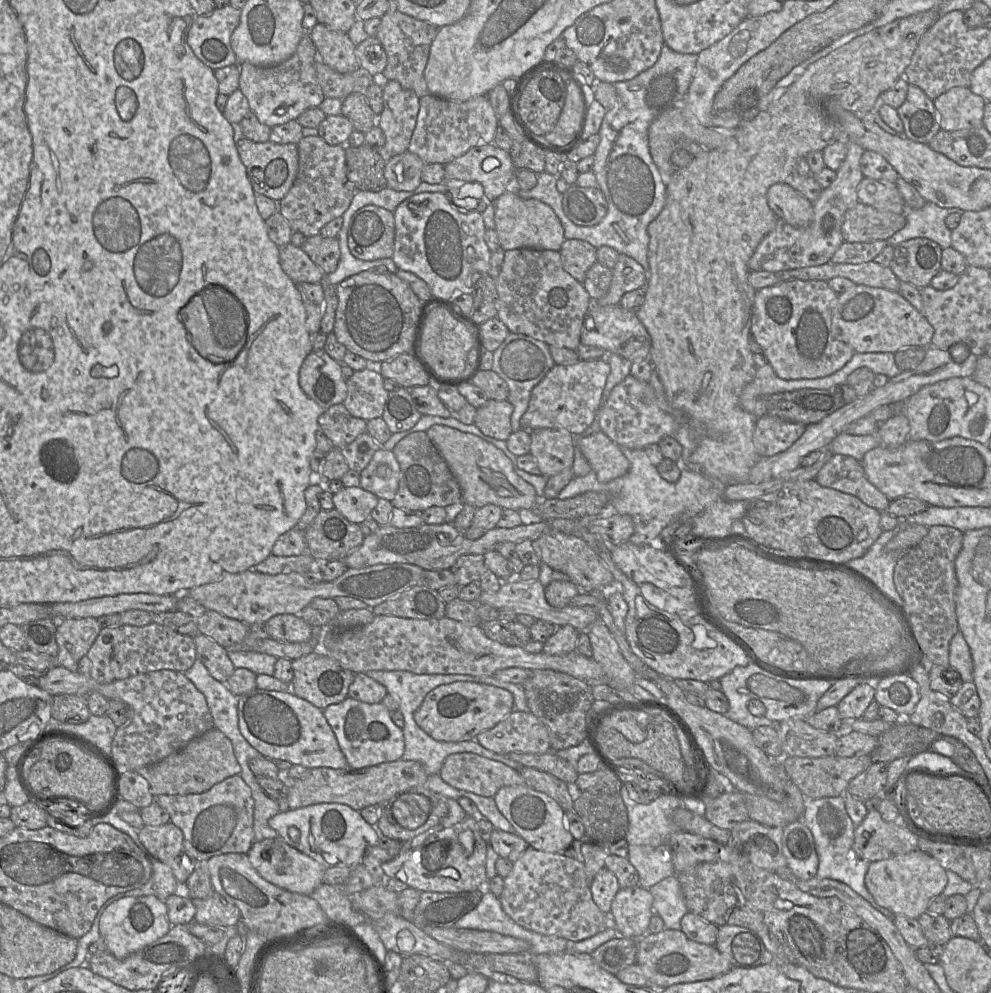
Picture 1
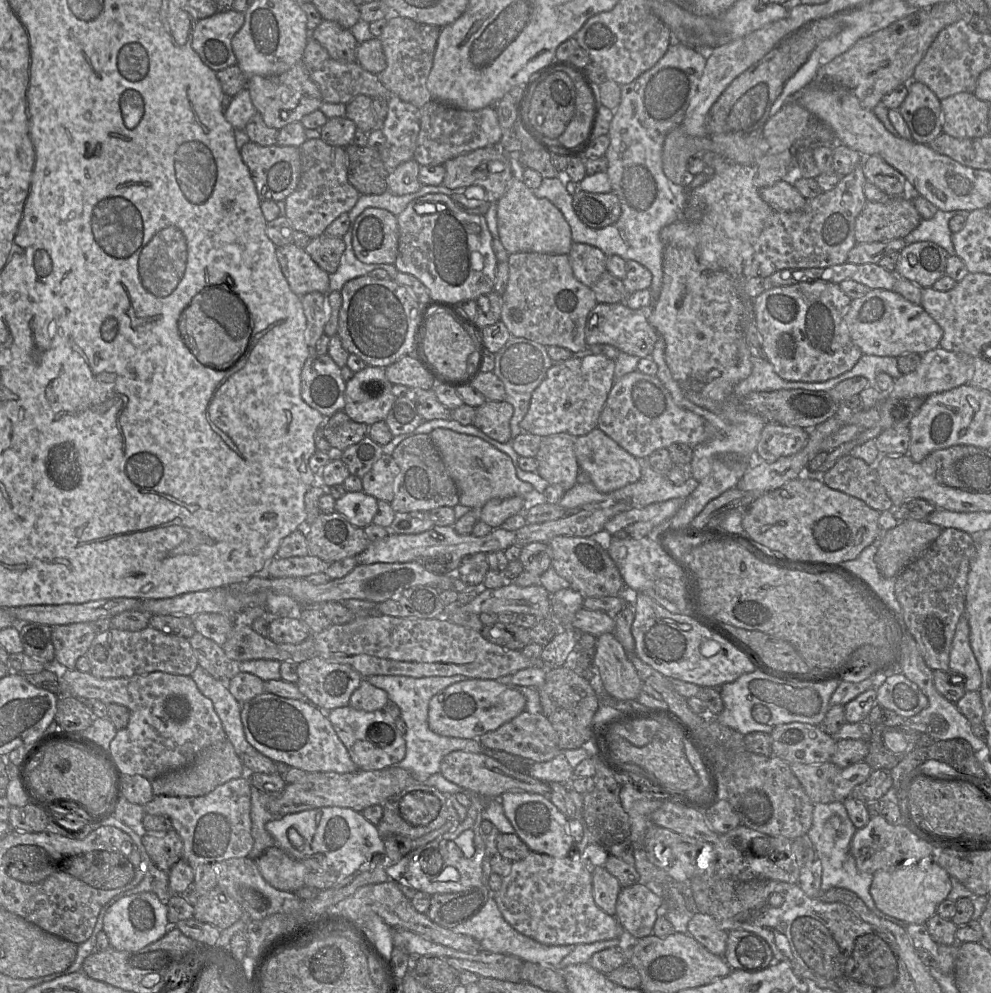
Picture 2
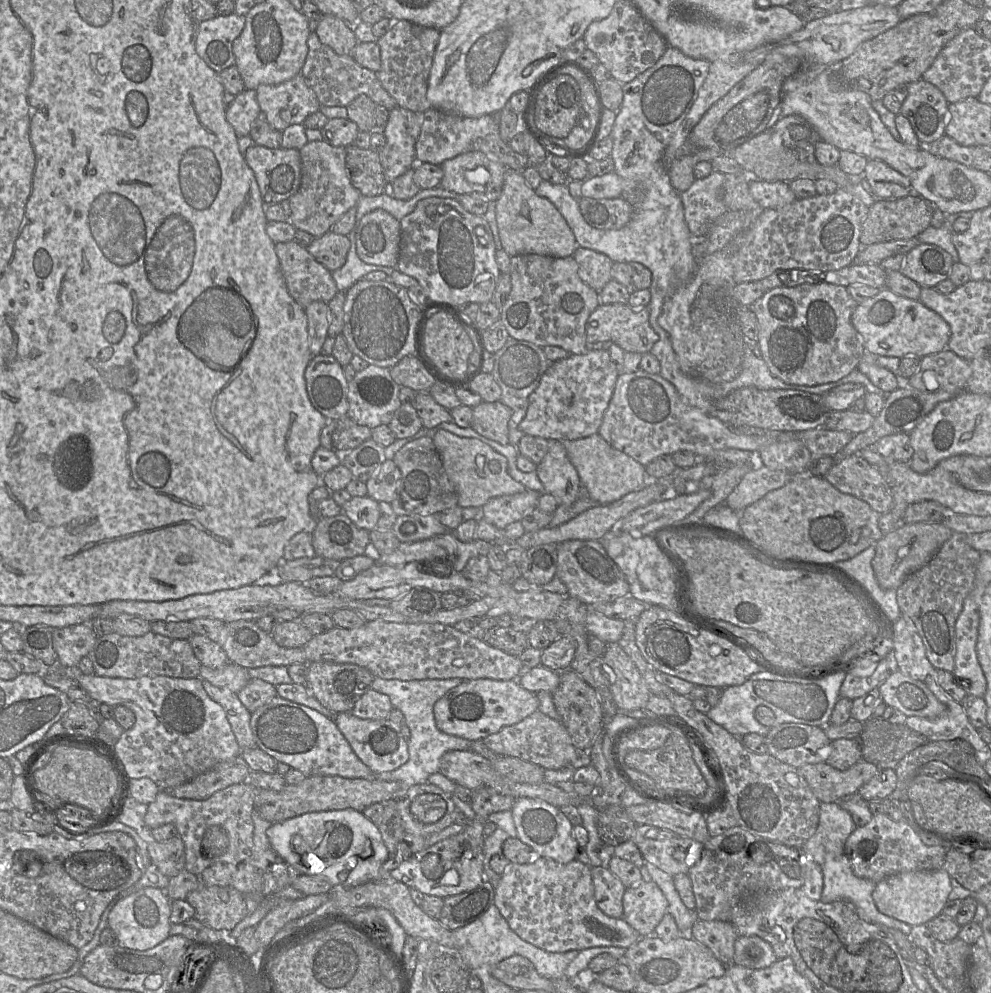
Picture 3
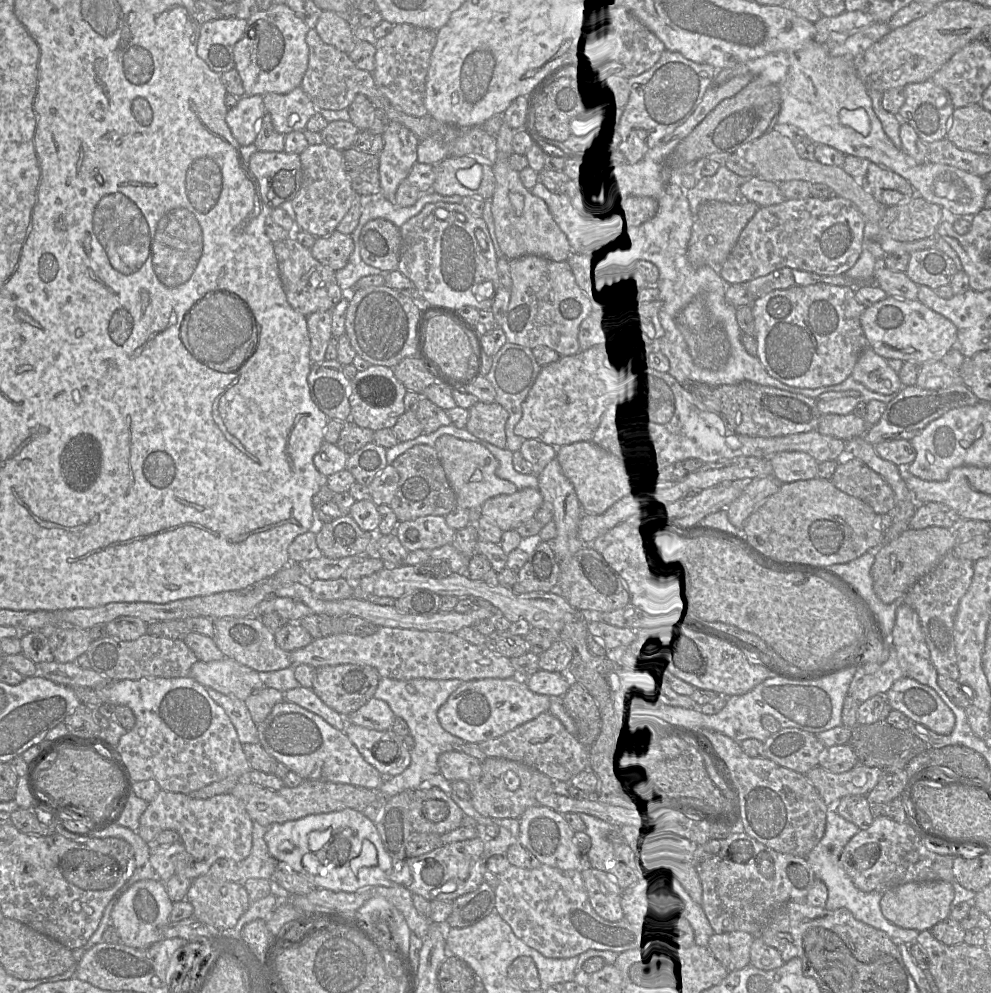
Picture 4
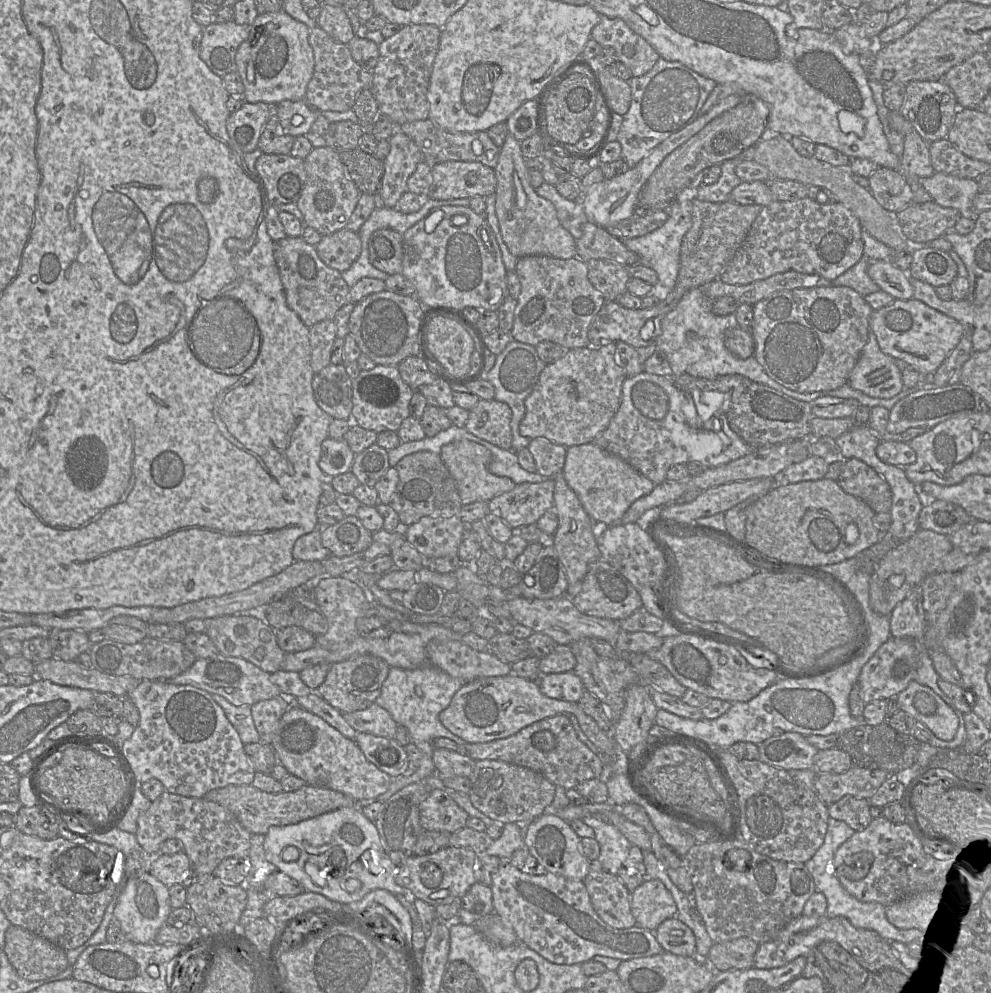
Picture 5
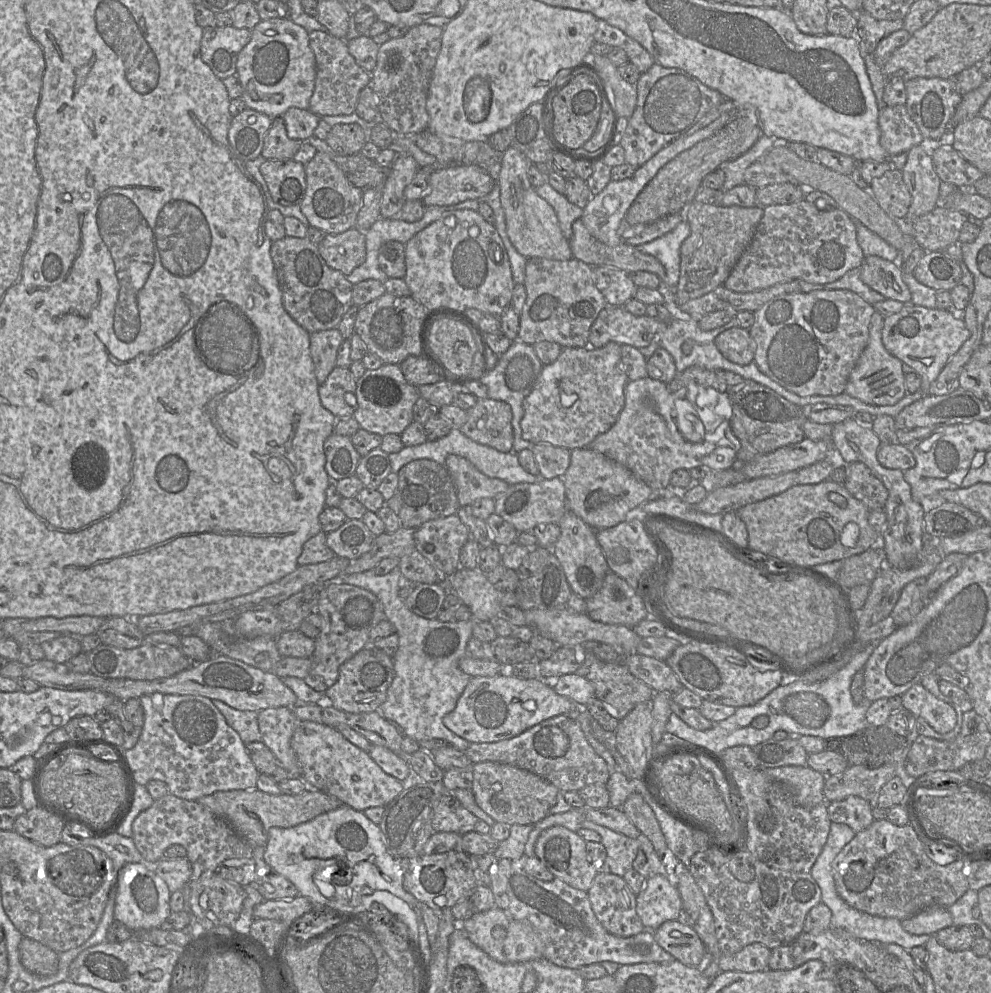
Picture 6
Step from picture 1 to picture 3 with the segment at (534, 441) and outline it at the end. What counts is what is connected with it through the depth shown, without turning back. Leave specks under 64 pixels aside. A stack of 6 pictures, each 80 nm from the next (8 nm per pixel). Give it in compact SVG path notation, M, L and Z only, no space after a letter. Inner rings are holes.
M548 440L548 451L537 465L537 475L544 493L554 496L558 504L572 505L583 495L583 488L563 441Z

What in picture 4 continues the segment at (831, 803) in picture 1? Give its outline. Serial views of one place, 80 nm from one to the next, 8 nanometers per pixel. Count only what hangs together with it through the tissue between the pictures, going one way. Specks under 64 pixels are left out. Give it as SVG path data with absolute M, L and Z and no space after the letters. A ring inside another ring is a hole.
M829 807L826 815L825 833L819 843L806 856L807 862L812 867L816 878L824 882L827 886L828 899L825 907L828 910L846 908L857 920L885 932L898 943L916 943L916 938L919 934L918 930L899 927L884 917L880 908L882 893L859 890L843 869L840 862L841 852L859 830L855 824L840 816L834 807Z

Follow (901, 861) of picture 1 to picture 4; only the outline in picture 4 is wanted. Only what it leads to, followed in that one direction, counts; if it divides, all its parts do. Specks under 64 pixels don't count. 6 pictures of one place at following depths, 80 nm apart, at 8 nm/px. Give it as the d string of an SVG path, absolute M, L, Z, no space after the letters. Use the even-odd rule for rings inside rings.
M909 882L882 893L880 908L884 917L893 924L923 931L930 930L935 924L950 916L953 898L954 888L951 882Z

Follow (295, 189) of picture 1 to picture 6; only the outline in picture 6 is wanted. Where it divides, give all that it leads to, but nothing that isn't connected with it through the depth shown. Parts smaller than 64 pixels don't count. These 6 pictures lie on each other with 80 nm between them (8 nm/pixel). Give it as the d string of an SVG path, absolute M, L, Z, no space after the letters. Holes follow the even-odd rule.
M319 152L305 165L306 191L300 209L310 226L325 234L339 234L354 228L362 206L363 191L352 185L334 162L331 152Z

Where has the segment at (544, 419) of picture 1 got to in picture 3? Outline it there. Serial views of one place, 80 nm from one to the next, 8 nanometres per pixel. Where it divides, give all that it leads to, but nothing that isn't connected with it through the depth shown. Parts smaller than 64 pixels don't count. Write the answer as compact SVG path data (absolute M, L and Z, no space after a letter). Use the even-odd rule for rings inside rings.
M589 348L585 353L569 354L564 359L551 362L542 375L539 385L529 396L528 409L518 425L519 430L535 437L563 442L598 433L619 374L619 367L606 349Z

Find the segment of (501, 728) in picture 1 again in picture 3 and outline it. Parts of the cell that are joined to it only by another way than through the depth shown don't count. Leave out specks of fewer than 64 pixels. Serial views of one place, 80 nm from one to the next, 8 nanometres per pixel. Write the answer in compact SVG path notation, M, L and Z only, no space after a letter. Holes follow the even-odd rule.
M536 711L522 721L506 726L499 732L491 734L482 740L483 744L498 756L520 758L536 764L545 770L559 770L572 766L578 758L579 751L572 744L569 733L560 720L554 720Z

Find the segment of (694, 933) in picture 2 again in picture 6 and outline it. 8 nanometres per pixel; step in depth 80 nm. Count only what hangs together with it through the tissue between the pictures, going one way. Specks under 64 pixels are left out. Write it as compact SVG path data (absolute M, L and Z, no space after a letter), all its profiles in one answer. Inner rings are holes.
M752 943L735 954L721 954L716 961L721 971L757 972L769 969L770 956L770 948Z

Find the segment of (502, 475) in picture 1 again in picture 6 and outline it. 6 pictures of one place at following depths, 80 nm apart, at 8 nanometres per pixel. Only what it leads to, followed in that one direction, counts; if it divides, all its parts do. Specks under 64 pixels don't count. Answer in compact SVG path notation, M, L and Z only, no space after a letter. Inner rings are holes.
M448 455L445 465L455 484L461 507L482 498L495 499L510 486L504 480L483 474L469 460L459 455Z

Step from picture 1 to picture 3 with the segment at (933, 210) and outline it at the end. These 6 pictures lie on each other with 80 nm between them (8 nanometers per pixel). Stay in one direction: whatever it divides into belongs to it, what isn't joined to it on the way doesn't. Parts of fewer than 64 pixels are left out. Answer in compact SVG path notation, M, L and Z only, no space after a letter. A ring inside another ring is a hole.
M963 211L954 214L945 214L945 220L941 227L935 228L930 225L916 238L920 243L934 244L948 252L954 262L960 262L958 252L952 242L952 235L955 232L953 223L958 218L971 219L975 211Z

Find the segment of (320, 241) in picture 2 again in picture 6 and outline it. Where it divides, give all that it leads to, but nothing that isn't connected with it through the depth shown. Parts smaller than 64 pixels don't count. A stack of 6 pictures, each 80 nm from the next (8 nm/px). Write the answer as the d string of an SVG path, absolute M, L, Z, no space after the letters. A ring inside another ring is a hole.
M355 227L339 234L326 234L317 246L326 264L345 276L366 260L365 232Z

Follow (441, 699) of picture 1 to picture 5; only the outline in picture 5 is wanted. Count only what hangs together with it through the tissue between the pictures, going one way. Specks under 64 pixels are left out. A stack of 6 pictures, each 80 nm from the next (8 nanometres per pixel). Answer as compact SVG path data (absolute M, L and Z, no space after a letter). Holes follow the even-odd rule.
M512 674L484 677L463 685L454 695L449 706L439 714L441 723L454 735L467 743L485 743L507 738L539 720L559 714L574 715L584 733L596 745L597 754L605 764L605 757L612 762L612 775L630 771L627 755L613 738L609 738L595 720L587 715L578 703L550 698L544 695L536 680L529 680Z

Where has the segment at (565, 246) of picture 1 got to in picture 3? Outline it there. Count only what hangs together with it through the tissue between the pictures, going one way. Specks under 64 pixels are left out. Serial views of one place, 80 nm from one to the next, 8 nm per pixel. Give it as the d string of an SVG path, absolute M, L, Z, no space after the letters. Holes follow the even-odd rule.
M578 247L572 257L578 264L580 279L599 292L611 279L613 261L605 254Z

